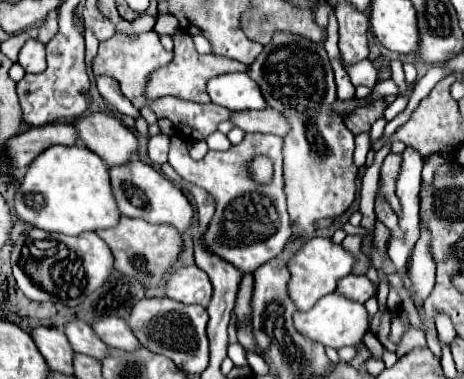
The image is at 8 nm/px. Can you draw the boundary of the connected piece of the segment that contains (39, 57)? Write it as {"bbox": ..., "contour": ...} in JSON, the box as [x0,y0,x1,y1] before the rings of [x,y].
{"bbox":[19,40,45,72],"contour":[[[29,40],[19,52],[19,64],[25,72],[43,72],[45,68],[45,46],[37,40]]]}

